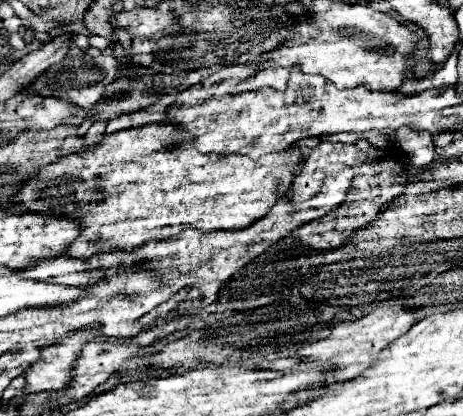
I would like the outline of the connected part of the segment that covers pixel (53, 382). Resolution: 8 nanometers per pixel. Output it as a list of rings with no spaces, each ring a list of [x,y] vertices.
[[[65,345],[45,347],[41,357],[25,369],[25,391],[59,391],[71,379],[71,365],[77,353]]]

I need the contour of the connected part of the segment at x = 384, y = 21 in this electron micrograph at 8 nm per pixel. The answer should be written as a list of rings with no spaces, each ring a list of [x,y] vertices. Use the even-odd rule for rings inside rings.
[[[327,5],[327,9],[319,9],[319,21],[315,21],[315,13],[311,13],[307,21],[297,21],[293,37],[287,37],[275,49],[247,63],[253,75],[241,83],[241,91],[261,87],[283,91],[287,89],[289,71],[295,65],[299,65],[303,73],[323,75],[337,87],[365,85],[371,91],[397,91],[405,81],[407,61],[415,45],[417,37],[387,13],[365,5]],[[303,25],[307,25],[307,29],[303,29]]]

